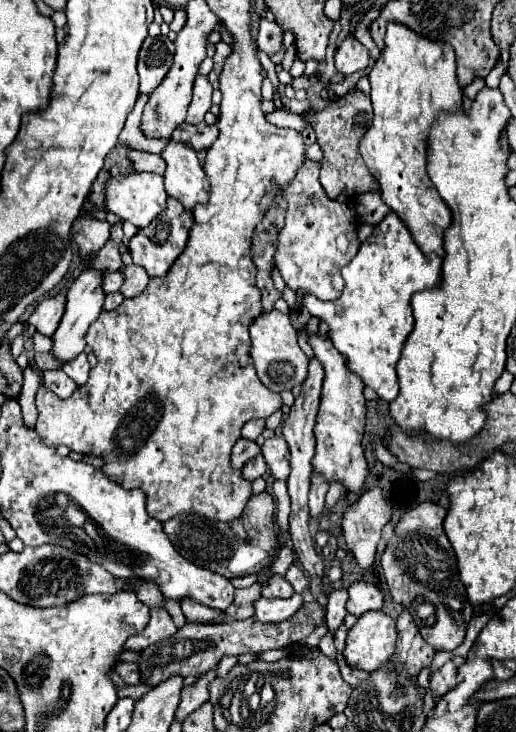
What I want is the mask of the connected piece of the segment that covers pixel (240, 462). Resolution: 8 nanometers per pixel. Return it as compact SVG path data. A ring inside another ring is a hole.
M240 438L240 440L234 444L234 448L232 448L232 468L234 468L234 470L240 470L250 458L254 458L254 456L258 456L258 454L260 454L260 448L258 448L256 442Z

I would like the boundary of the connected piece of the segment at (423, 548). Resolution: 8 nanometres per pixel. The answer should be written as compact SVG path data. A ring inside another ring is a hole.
M422 502L412 510L406 510L394 528L394 536L388 540L386 550L380 558L392 600L416 612L420 604L432 604L436 608L434 624L422 624L422 638L440 650L454 650L466 636L466 626L472 620L474 608L466 596L464 584L458 578L458 566L454 550L444 534L442 522L446 508L434 502Z

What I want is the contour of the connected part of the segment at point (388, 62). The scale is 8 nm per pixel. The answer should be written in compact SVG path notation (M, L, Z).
M388 22L386 36L384 36L384 50L380 52L374 68L370 70L368 80L372 86L370 100L372 100L374 118L358 144L358 152L362 154L368 170L378 180L382 200L390 206L390 210L394 210L404 220L418 248L424 254L434 252L438 256L444 256L442 234L450 226L452 214L450 214L450 208L438 196L436 188L430 184L430 178L426 174L426 138L432 122L438 118L440 112L462 112L462 88L458 86L458 78L456 78L454 50L448 42L428 40L424 36L414 34L404 24Z

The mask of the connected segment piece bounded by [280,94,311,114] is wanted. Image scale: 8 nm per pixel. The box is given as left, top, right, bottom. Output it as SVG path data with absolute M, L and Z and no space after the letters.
M284 94L280 95L280 99L284 106L289 107L289 110L295 114L301 114L311 108L311 104L307 99L298 100L296 98L288 99Z

